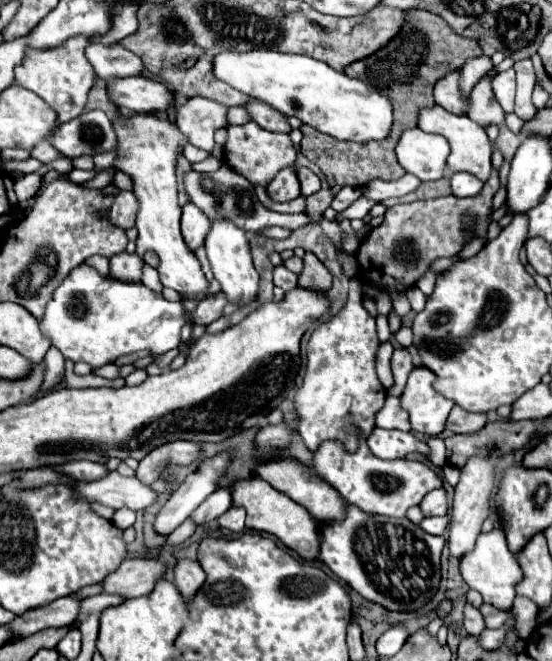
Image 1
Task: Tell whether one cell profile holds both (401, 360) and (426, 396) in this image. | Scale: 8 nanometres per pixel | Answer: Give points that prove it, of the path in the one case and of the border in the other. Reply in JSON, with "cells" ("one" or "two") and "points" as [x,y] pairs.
{"cells":"two","points":[[400,398],[402,396],[402,393],[404,392],[408,377],[410,376],[410,373],[413,371],[413,368]]}

